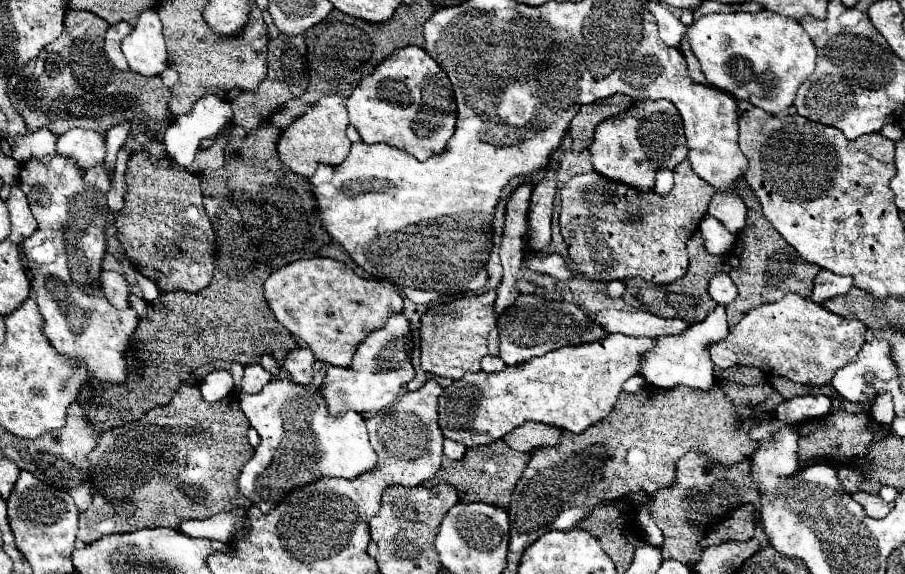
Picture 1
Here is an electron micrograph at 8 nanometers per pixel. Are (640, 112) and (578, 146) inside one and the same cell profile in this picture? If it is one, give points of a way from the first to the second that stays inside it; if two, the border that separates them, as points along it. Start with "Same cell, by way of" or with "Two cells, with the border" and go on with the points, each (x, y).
Two cells, with the border (588, 152), (591, 143), (593, 143), (596, 128)

